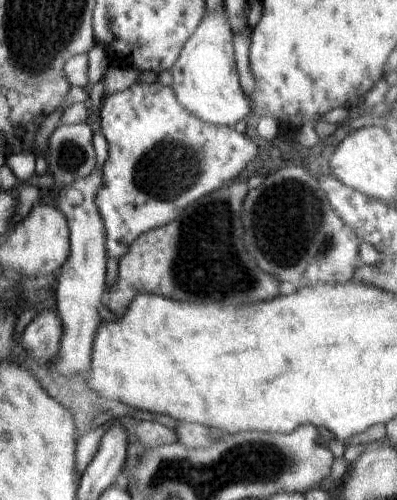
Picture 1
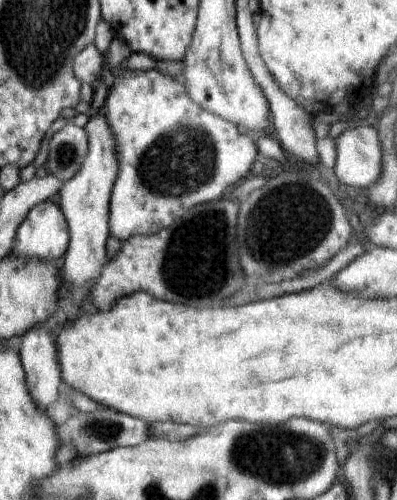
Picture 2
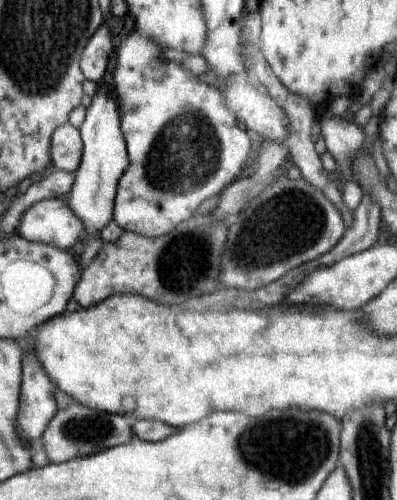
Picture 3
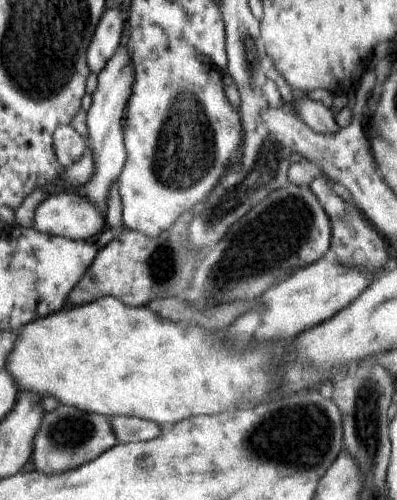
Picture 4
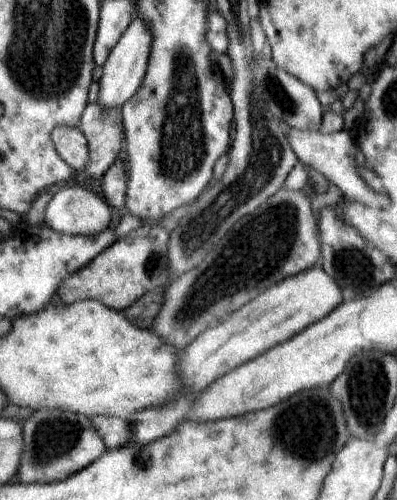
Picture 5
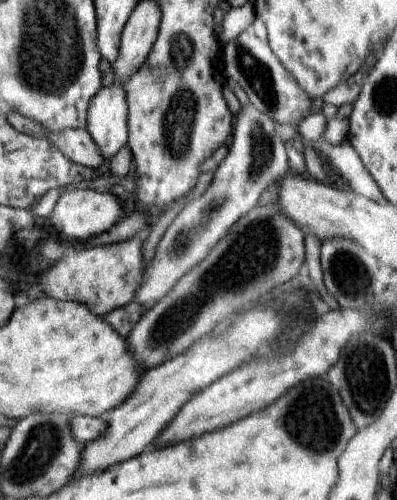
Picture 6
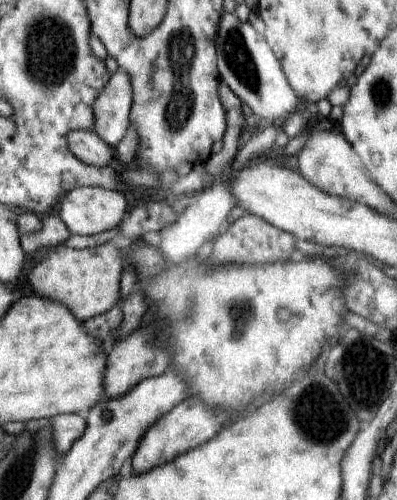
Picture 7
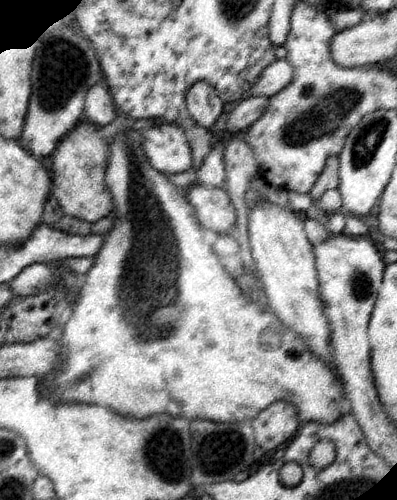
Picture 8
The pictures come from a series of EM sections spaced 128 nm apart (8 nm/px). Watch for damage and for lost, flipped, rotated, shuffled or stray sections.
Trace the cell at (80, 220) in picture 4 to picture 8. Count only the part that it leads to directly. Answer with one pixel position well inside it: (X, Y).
(165, 147)

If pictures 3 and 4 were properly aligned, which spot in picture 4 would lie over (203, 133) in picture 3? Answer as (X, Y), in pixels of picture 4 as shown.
(203, 133)

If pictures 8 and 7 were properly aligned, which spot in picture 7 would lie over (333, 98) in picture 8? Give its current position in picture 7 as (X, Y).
(174, 49)

